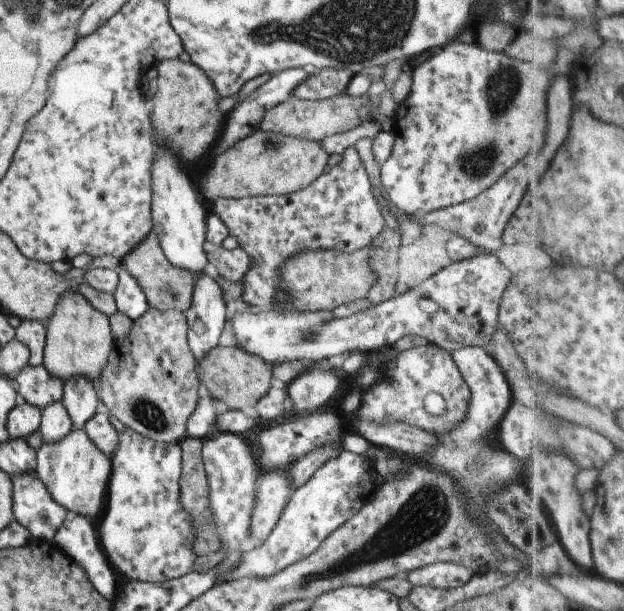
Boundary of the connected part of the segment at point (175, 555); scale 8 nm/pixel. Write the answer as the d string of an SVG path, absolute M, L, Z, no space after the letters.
M124 429L110 457L112 473L106 505L95 522L98 541L110 567L130 581L158 583L188 575L194 567L192 521L178 503L182 457L179 443L158 443Z

